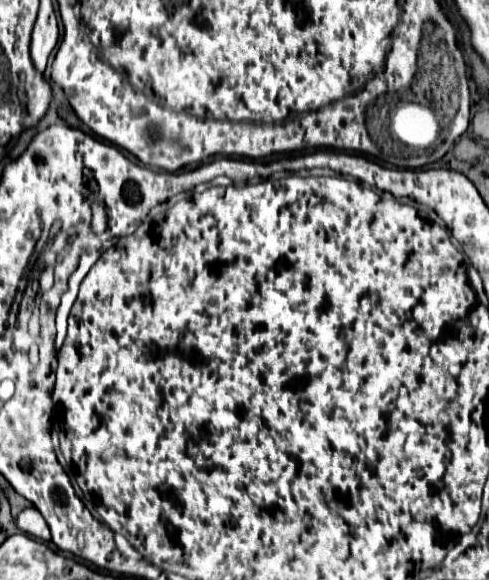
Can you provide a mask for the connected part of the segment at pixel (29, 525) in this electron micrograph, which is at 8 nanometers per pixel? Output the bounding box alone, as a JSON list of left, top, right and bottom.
[16,508,50,542]

